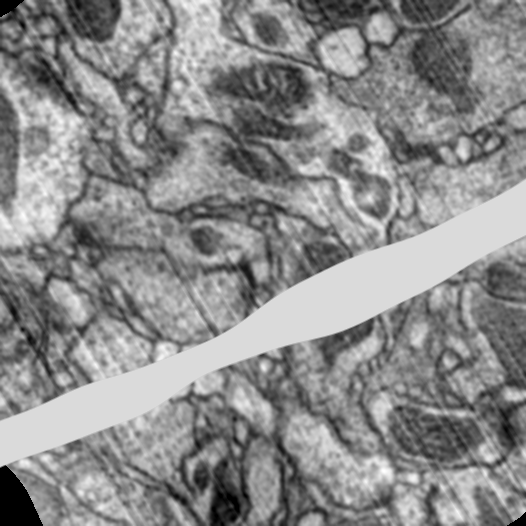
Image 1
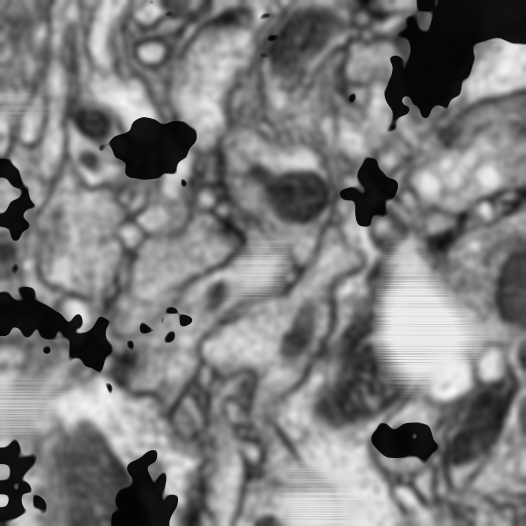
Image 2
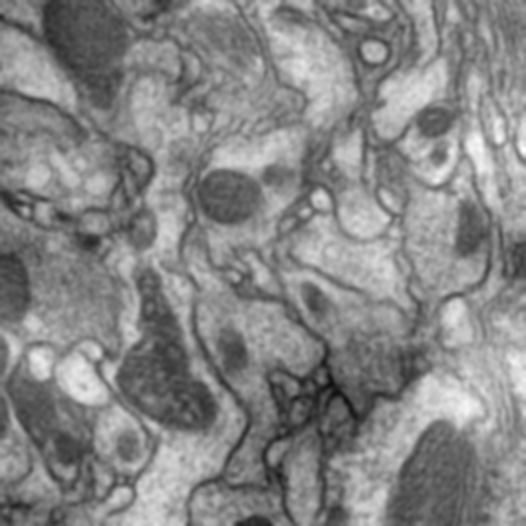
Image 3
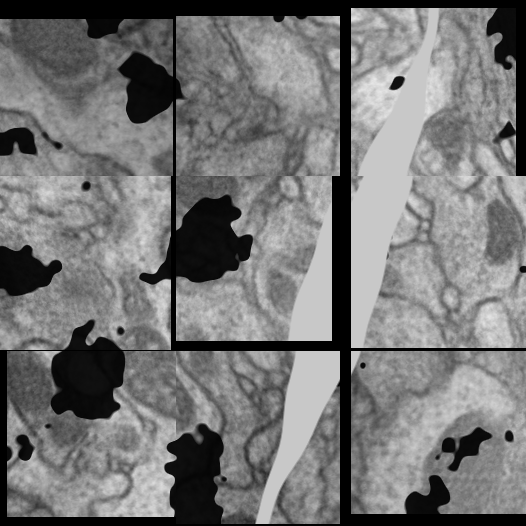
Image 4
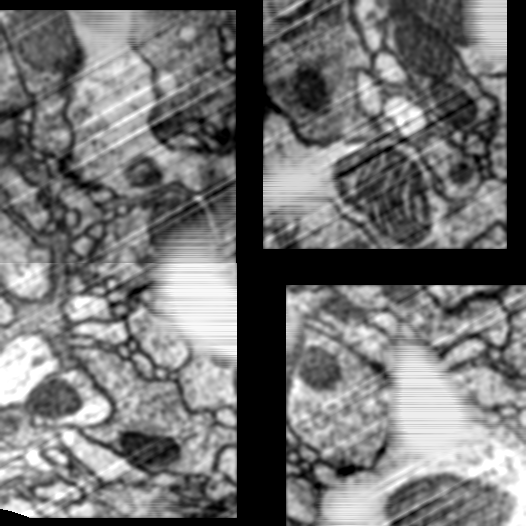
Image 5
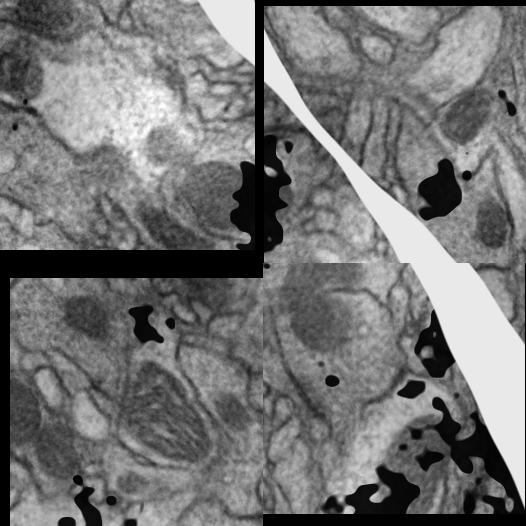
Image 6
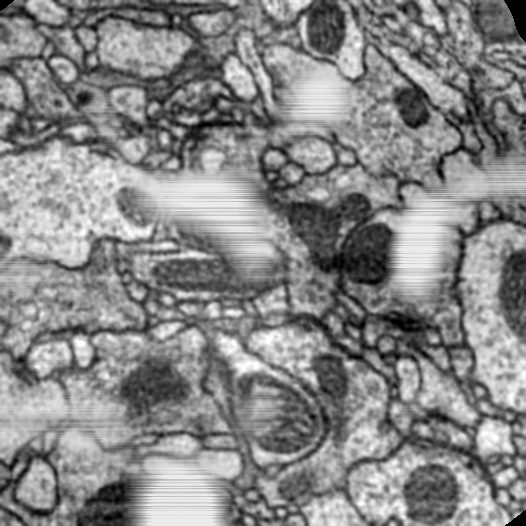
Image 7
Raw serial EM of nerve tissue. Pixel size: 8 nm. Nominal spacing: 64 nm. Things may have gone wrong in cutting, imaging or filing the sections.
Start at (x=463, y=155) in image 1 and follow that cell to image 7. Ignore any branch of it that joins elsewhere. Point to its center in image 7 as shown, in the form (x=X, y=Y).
(x=84, y=353)

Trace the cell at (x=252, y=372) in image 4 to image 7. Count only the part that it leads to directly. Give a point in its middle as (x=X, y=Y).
(x=332, y=326)

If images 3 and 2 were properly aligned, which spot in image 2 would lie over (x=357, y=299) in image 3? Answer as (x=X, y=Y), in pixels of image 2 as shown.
(x=168, y=299)

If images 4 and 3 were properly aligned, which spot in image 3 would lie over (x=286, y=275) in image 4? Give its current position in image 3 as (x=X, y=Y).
(x=327, y=292)

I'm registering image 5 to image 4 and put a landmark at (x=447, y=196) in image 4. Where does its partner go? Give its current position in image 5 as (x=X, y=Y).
(x=129, y=392)

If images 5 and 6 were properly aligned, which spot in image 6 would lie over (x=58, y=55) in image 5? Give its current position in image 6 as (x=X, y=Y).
(x=63, y=37)

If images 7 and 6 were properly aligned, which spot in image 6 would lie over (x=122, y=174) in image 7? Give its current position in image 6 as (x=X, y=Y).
(x=173, y=108)

